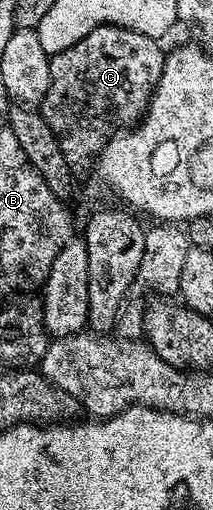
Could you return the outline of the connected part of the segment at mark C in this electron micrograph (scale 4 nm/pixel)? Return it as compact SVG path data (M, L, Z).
M105 24L88 31L79 42L50 58L50 86L46 97L40 103L44 119L58 136L60 151L72 167L89 166L101 153L103 145L115 132L116 126L130 127L141 122L150 107L150 97L154 94L154 84L162 70L164 49L157 40L124 26Z

